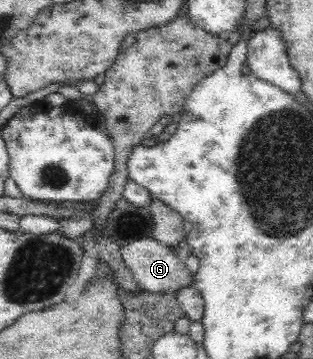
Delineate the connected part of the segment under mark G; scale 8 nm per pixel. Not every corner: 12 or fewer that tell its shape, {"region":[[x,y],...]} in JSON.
{"region":[[155,238],[118,244],[147,293],[194,281],[183,258]]}

